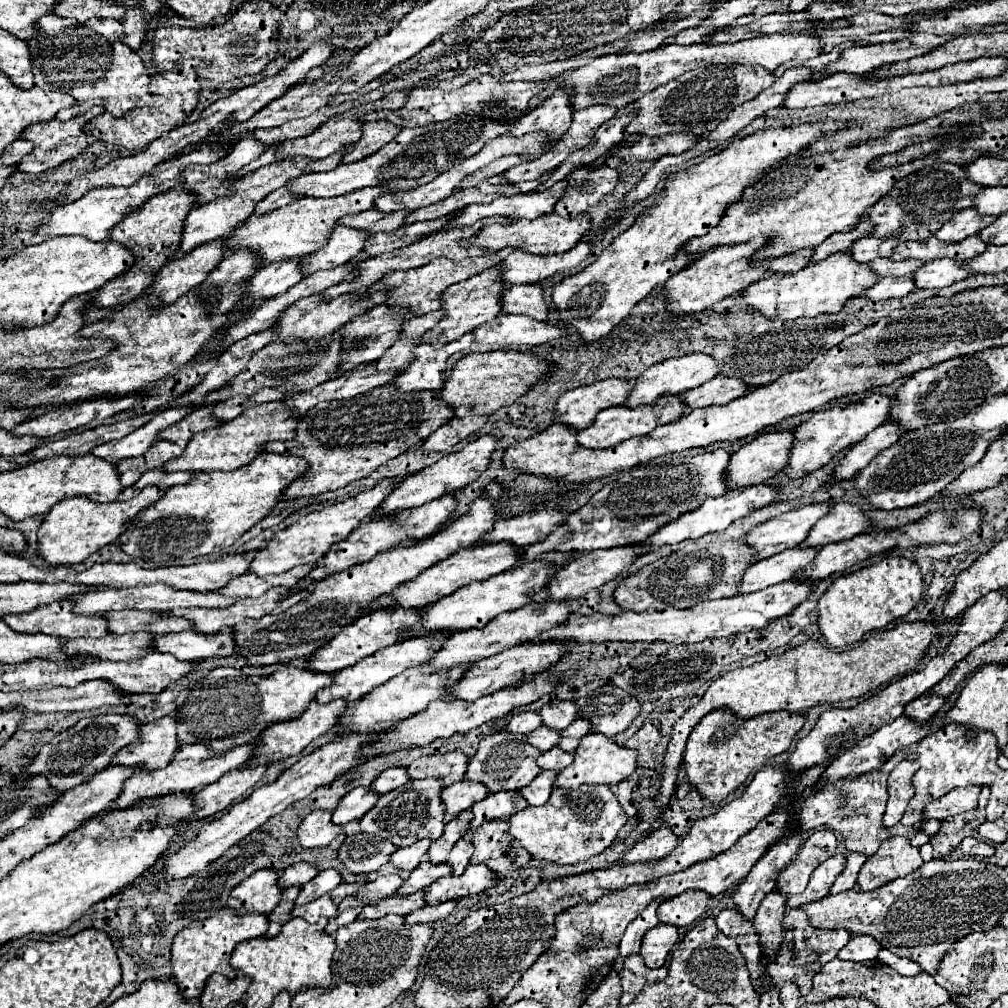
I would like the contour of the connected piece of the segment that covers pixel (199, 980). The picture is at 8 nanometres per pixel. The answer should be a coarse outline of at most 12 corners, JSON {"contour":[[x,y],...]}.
{"contour":[[222,913],[172,941],[172,979],[186,1001],[206,979],[234,979],[230,955],[266,933],[266,915]]}

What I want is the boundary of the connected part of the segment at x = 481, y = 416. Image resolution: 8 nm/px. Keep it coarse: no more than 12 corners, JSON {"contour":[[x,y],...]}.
{"contour":[[532,353],[464,355],[440,389],[454,417],[422,441],[450,451],[548,371]]}

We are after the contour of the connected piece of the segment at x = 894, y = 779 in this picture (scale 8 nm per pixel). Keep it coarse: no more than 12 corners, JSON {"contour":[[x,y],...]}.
{"contour":[[902,761],[888,777],[884,825],[894,825],[914,795],[910,777],[918,765]]}

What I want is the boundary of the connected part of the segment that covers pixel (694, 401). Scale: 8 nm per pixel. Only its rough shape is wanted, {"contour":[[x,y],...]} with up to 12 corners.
{"contour":[[718,375],[680,393],[688,407],[726,405],[748,393],[742,379]]}

